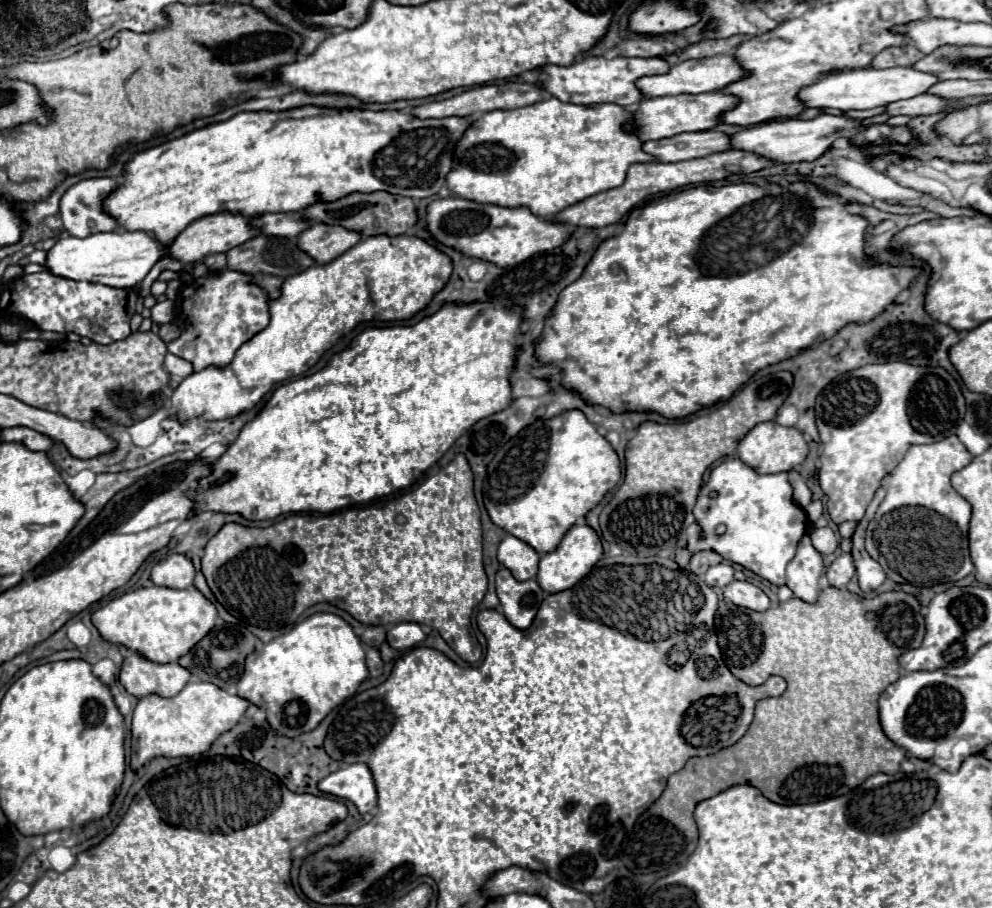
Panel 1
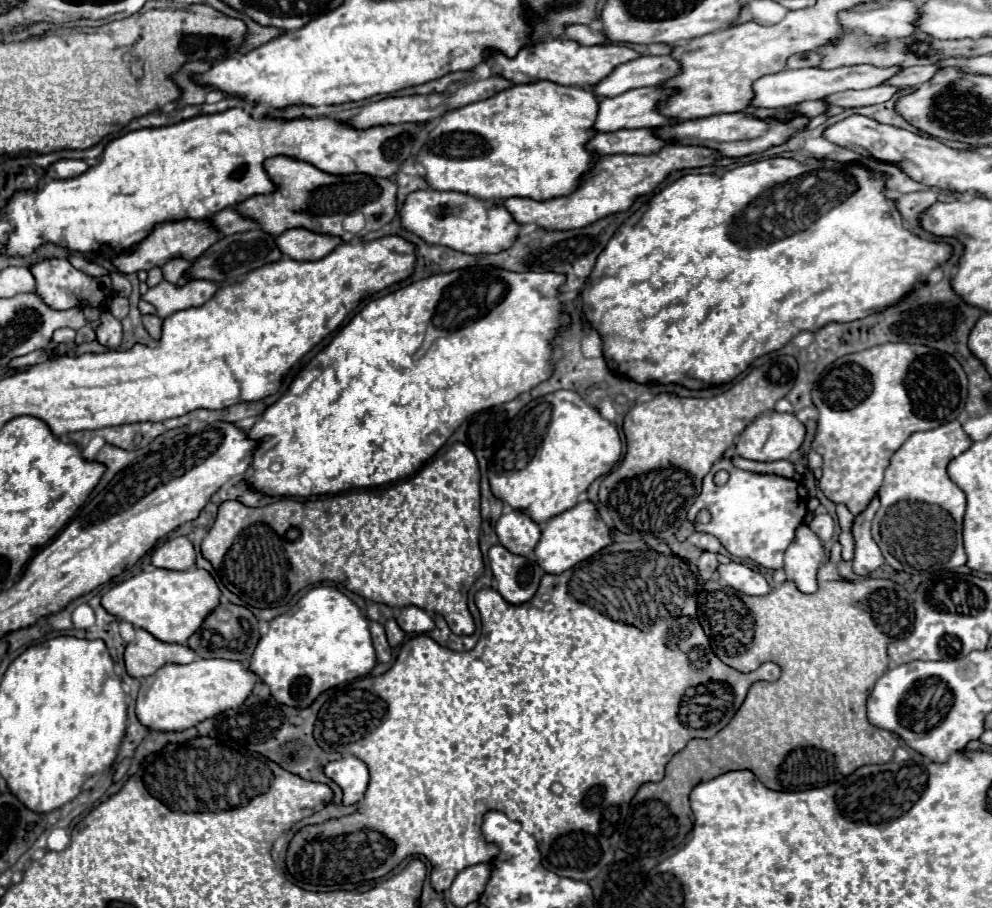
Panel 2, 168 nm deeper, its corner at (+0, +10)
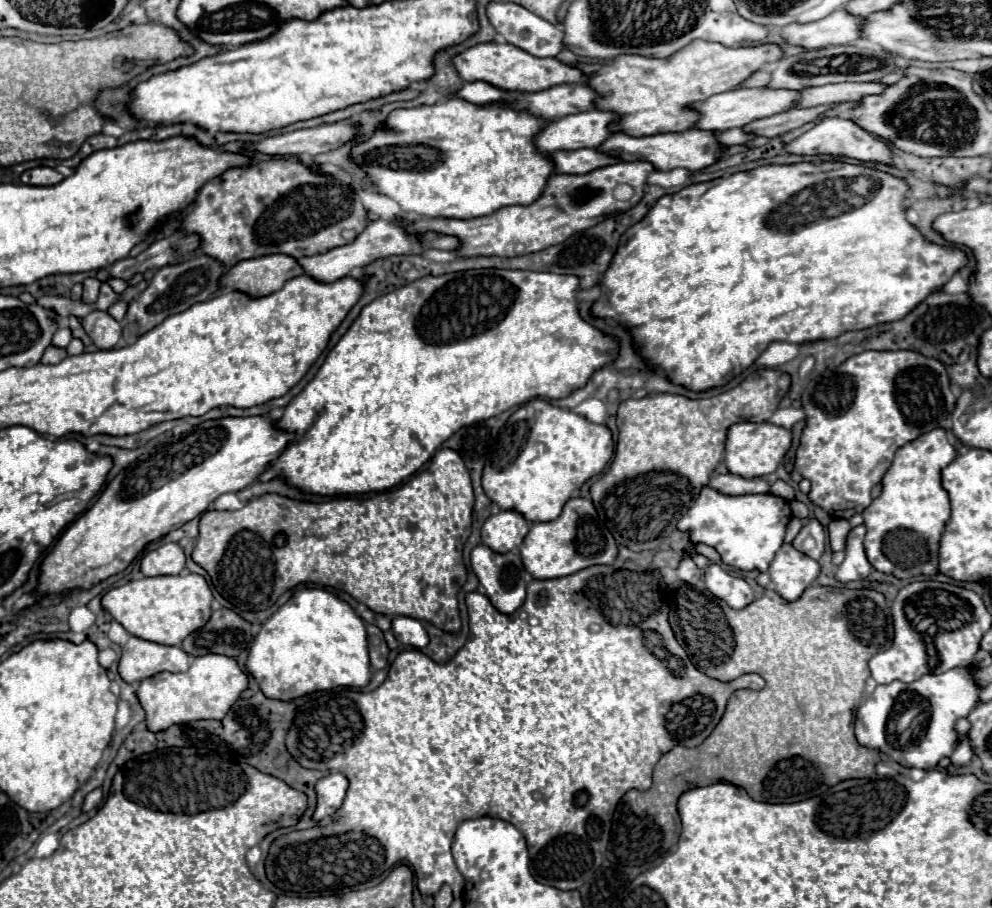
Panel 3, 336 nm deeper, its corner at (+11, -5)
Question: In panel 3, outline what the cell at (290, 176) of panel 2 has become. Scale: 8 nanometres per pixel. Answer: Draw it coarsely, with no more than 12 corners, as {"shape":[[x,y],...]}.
{"shape":[[299,160],[231,168],[185,230],[229,268],[345,246],[367,210]]}

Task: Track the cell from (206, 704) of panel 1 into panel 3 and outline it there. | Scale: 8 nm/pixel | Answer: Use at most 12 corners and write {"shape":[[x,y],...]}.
{"shape":[[233,658],[137,686],[145,726],[165,732],[221,720],[247,688]]}

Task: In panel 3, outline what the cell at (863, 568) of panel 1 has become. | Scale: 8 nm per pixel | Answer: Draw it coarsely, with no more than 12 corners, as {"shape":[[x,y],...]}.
{"shape":[[865,526],[847,536],[845,560],[835,574],[843,584],[863,580],[871,564],[863,550]]}

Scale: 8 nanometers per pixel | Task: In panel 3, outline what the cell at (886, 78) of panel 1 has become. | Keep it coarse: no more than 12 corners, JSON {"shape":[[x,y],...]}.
{"shape":[[737,88],[693,104],[697,128],[723,132],[787,112],[801,92]]}

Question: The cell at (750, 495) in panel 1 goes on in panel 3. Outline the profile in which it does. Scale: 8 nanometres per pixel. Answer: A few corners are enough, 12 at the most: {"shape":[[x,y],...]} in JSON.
{"shape":[[705,486],[677,524],[721,562],[767,572],[793,512]]}

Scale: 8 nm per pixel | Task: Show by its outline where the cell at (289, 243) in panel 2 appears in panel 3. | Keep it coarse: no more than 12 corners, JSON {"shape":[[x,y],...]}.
{"shape":[[293,256],[235,264],[221,284],[265,296],[305,270]]}

